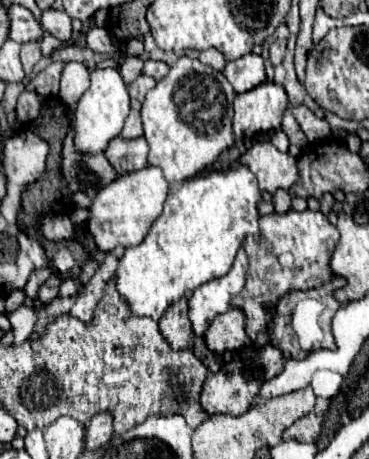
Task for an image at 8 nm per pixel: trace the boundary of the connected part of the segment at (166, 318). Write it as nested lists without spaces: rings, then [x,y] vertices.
[[[182,297],[178,303],[170,305],[160,319],[160,333],[170,343],[174,351],[182,351],[192,339],[192,327],[188,319],[188,301]]]

